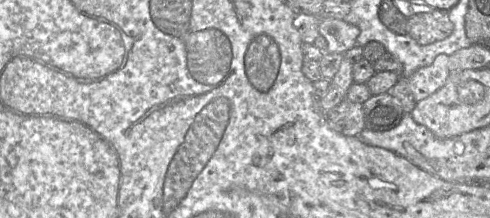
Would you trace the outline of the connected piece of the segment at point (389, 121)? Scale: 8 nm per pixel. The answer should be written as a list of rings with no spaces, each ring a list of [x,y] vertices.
[[[389,92],[372,95],[363,105],[365,128],[372,131],[388,131],[399,125],[404,111],[400,102]]]

